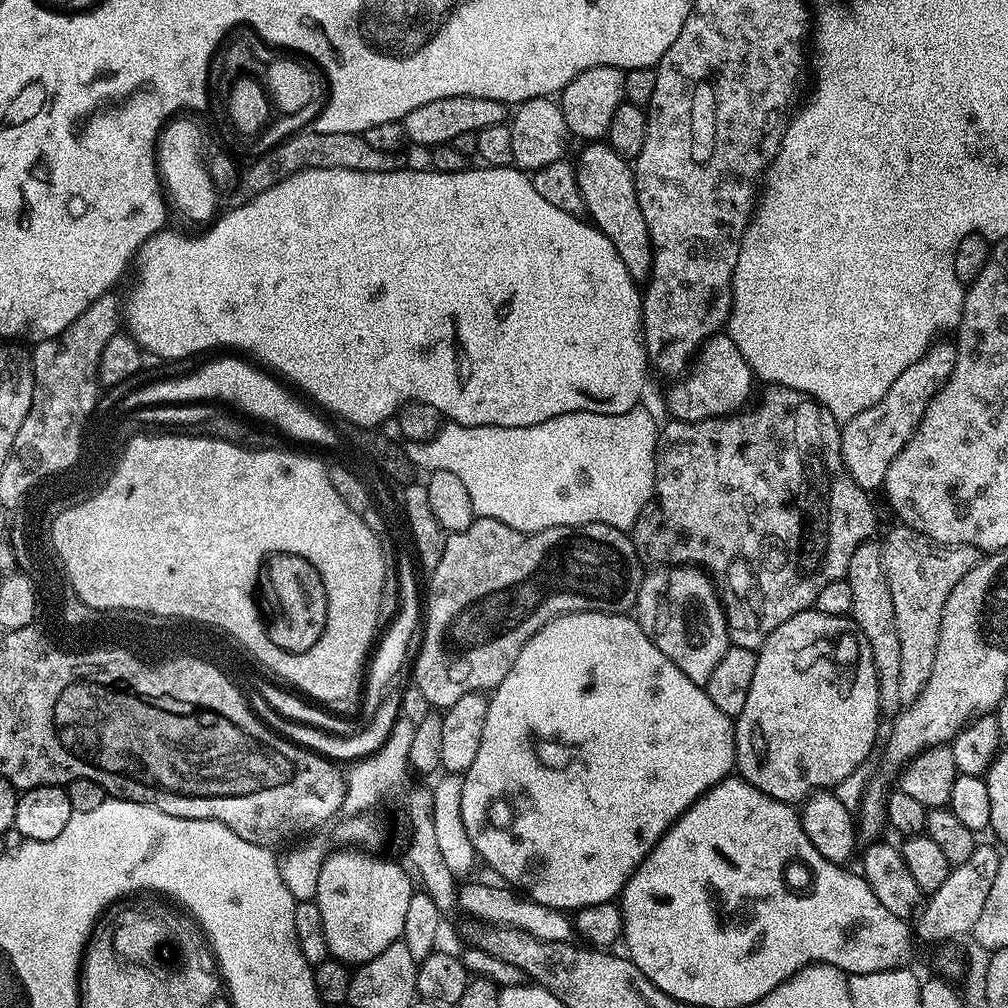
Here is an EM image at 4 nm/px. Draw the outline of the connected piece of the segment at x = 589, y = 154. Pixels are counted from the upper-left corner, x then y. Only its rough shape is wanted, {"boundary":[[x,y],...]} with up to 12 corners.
{"boundary":[[607,142],[575,157],[591,223],[637,282],[652,243],[629,161]]}

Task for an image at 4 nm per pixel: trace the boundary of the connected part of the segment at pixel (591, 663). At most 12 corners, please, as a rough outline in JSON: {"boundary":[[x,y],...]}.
{"boundary":[[631,615],[491,689],[462,823],[505,885],[615,901],[735,766]]}

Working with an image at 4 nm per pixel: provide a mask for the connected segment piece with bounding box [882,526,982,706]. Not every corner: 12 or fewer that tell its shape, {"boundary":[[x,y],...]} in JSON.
{"boundary":[[907,526],[882,540],[894,598],[901,705],[938,650],[950,590],[980,549]]}

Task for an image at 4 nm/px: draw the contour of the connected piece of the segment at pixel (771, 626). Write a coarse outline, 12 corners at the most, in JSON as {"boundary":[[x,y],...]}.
{"boundary":[[823,404],[669,419],[630,529],[759,650],[873,539]]}

